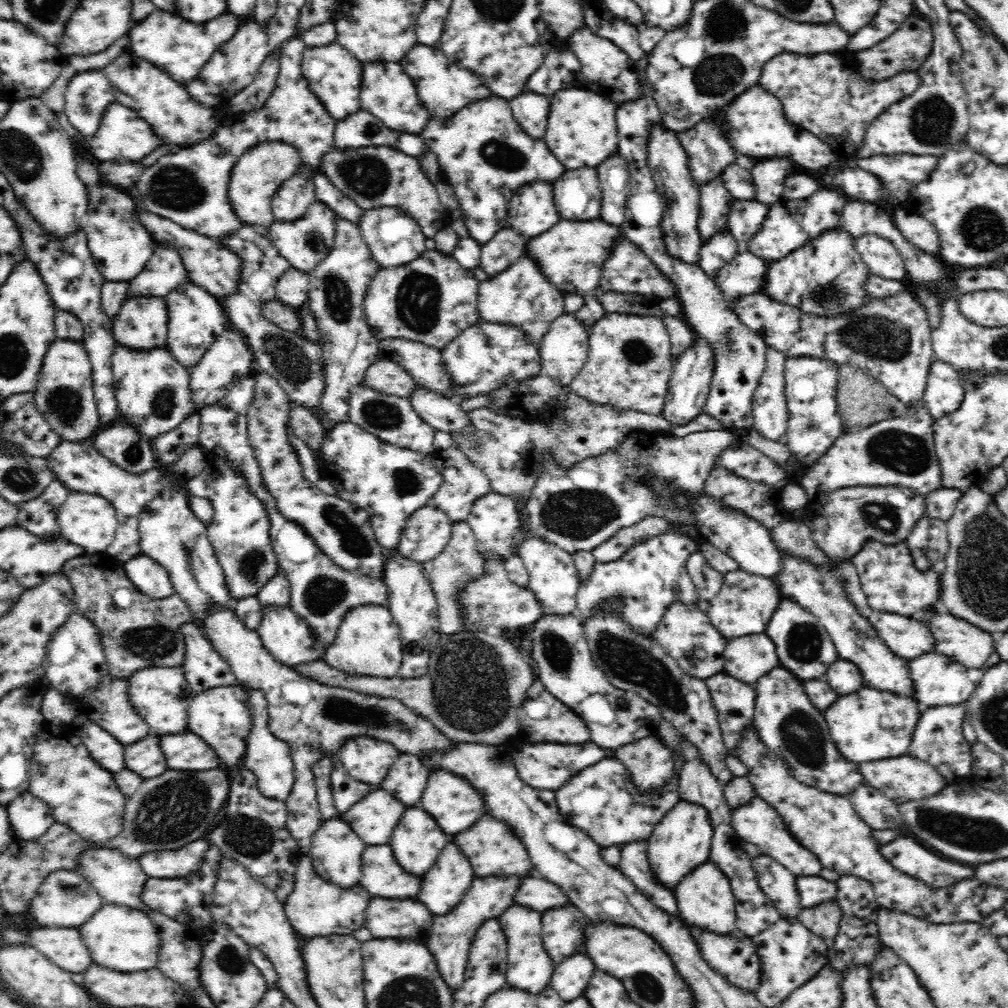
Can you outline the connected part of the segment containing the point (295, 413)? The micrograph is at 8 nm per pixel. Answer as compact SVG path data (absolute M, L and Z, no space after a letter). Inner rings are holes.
M291 402L288 420L293 431L296 432L296 437L300 438L308 447L312 448L312 451L320 455L326 437L326 430L322 422L316 418L313 410L297 402Z

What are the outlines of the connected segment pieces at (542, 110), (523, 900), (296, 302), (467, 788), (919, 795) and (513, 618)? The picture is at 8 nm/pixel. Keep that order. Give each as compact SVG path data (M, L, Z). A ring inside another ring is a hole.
M524 92L510 100L514 118L520 122L524 132L534 138L544 138L548 110L550 110L550 98L540 96L534 92Z
M526 878L522 882L522 886L516 894L516 902L514 904L522 904L532 908L532 910L550 910L550 908L560 908L564 904L570 904L568 898L564 896L564 892L546 880L538 880L538 878Z
M290 266L278 277L275 296L277 300L296 310L307 303L310 287L309 274Z
M439 770L430 774L428 786L426 786L420 802L422 802L422 808L432 818L438 818L436 822L440 824L440 828L446 834L458 834L466 828L470 828L476 822L476 818L480 818L484 814L484 802L480 798L480 794L464 780L464 777L448 771Z
M898 756L890 760L875 760L867 763L859 763L859 769L863 776L863 783L873 788L882 790L882 794L887 798L896 800L898 804L917 799L924 799L938 795L947 785L944 777L938 769L919 758L908 756Z
M486 559L484 574L468 582L463 590L454 594L460 609L464 629L470 632L501 633L502 630L518 630L542 617L542 607L530 589L520 588L509 580L503 561Z

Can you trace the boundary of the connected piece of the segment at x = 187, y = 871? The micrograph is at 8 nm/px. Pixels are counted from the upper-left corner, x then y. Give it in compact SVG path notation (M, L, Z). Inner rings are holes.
M200 839L186 844L184 848L176 850L150 851L140 855L137 861L140 862L142 870L152 878L180 878L190 876L192 872L198 872L202 866L206 852L210 850L211 844L208 840Z

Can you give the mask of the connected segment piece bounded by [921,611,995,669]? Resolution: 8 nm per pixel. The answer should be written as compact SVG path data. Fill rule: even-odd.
M938 611L921 614L936 639L934 651L949 656L966 668L982 668L985 660L995 652L992 633L970 624L960 617Z

